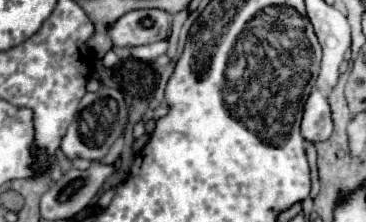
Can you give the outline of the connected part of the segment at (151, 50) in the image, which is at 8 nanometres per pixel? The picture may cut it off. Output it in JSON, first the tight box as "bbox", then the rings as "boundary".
{"bbox":[131,39,169,61],"boundary":[[[161,39],[161,41],[157,41],[157,43],[133,47],[133,49],[131,49],[131,55],[137,57],[137,59],[141,59],[141,61],[153,61],[153,59],[157,59],[159,55],[167,53],[167,47],[169,47],[169,41],[167,41],[167,39]]]}

